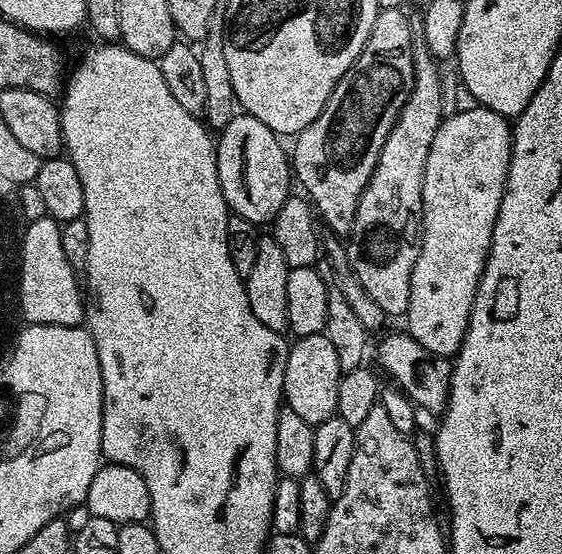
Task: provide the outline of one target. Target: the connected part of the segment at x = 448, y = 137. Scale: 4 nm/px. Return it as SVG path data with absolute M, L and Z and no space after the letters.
M469 106L463 112L454 112L443 119L442 124L436 130L436 138L432 138L432 150L428 150L428 162L424 166L424 190L422 191L422 238L416 258L416 266L412 270L412 294L408 302L408 310L404 317L405 327L412 338L424 346L424 350L432 350L432 354L440 354L447 358L457 356L460 346L466 337L468 322L472 314L472 302L476 298L478 283L482 277L482 271L486 265L486 256L490 253L490 243L492 242L492 230L496 226L496 218L500 210L502 195L506 189L506 179L510 169L510 151L512 150L512 124L507 117L496 114L492 110L481 106Z

